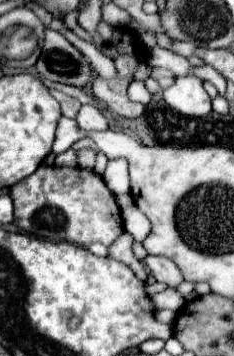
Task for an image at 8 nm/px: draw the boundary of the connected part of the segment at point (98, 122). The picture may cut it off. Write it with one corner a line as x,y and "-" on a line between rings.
83,105
75,121
83,131
105,131
109,127
105,113
95,105

